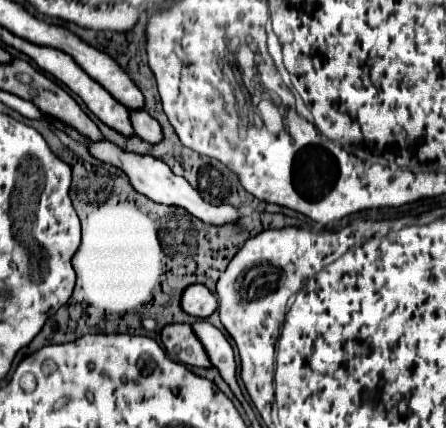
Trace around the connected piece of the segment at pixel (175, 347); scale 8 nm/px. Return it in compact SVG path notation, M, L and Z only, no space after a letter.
M167 324L161 330L161 342L171 360L183 362L189 366L205 366L209 368L209 358L205 350L197 344L193 330L189 324Z

